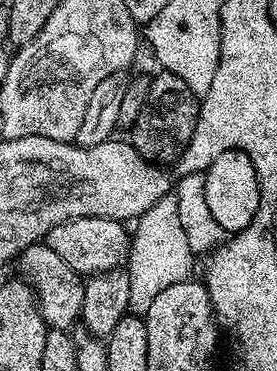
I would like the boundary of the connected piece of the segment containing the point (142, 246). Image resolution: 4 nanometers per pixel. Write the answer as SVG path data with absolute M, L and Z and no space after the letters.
M173 193L163 196L148 211L140 214L135 224L131 233L131 249L125 263L130 279L131 309L141 315L161 291L173 283L190 278L195 255L178 218L177 201Z

